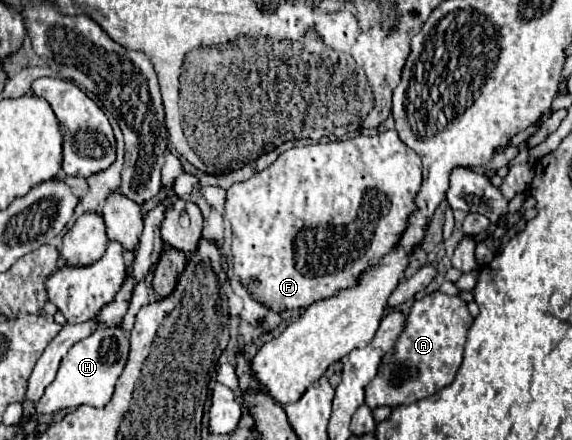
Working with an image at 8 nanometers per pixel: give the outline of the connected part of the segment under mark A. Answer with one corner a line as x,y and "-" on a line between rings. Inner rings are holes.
440,291
423,295
413,303
407,315
407,325
397,339
391,355
385,355
375,379
365,387
365,405
377,407
399,407
421,401
443,387
447,387
463,361
463,347
473,317
467,303
459,297
448,296

